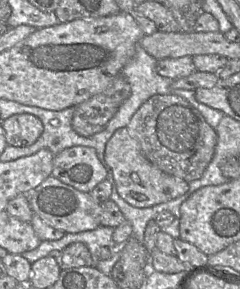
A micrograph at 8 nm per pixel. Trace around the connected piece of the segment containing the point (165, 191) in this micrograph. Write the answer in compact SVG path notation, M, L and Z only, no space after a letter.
M127 127L117 129L108 140L105 147L105 161L112 170L119 196L133 207L152 207L181 196L188 190L188 182L181 178L164 173L147 160L141 151L138 141L130 135Z

